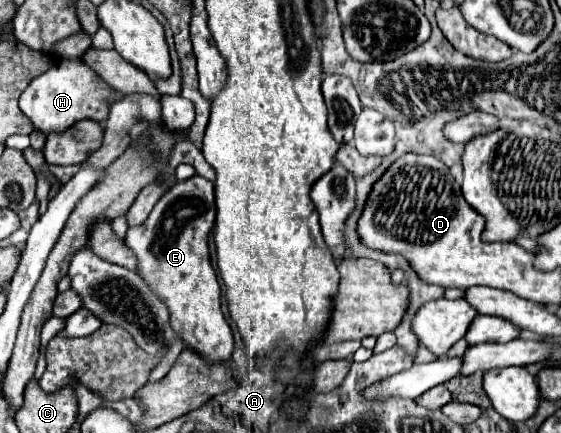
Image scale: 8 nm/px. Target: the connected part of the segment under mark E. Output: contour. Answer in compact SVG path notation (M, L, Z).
M192 176L188 180L178 180L154 206L150 216L138 228L128 228L126 246L134 250L138 258L138 274L150 284L150 288L166 302L170 310L170 322L174 332L184 340L186 346L194 348L202 356L212 362L226 362L232 356L234 334L228 326L222 306L220 306L220 284L216 272L210 264L208 254L208 236L214 228L216 220L216 204L214 204L214 184L202 176Z

